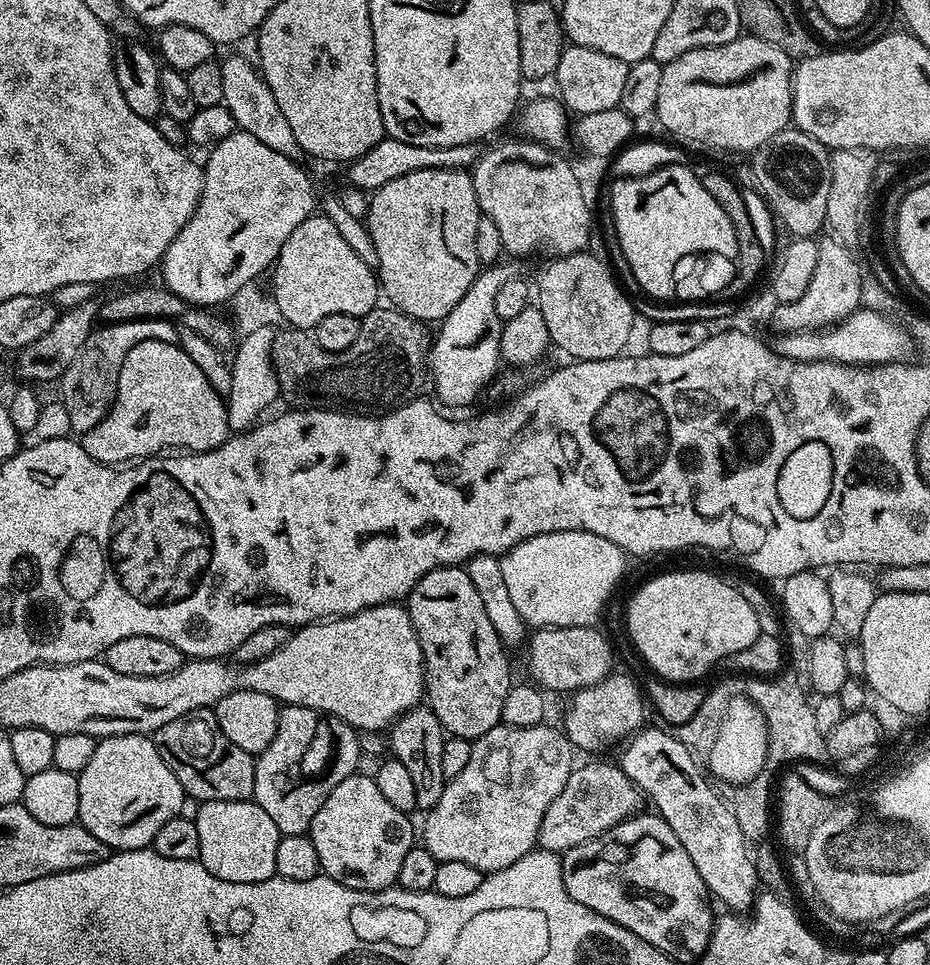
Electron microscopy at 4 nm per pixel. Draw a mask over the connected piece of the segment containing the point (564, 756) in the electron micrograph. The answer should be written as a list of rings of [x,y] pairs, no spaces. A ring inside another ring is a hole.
[[[499,723],[486,734],[482,734],[477,740],[472,741],[470,762],[466,762],[464,769],[453,780],[445,783],[442,790],[442,798],[438,798],[435,806],[429,809],[425,815],[427,818],[424,822],[424,840],[422,840],[422,844],[423,847],[430,850],[436,860],[440,862],[467,862],[468,865],[477,868],[479,872],[487,874],[502,870],[506,866],[514,866],[514,862],[518,862],[518,858],[522,858],[537,847],[538,826],[542,826],[542,818],[546,815],[546,809],[550,806],[550,802],[554,802],[554,798],[558,798],[558,794],[562,791],[562,786],[566,786],[566,778],[570,778],[574,767],[574,761],[572,761],[574,749],[568,741],[568,737],[564,735],[559,727],[548,727],[547,723],[539,724],[538,726],[526,726],[525,728],[515,728],[514,726],[506,726]]]

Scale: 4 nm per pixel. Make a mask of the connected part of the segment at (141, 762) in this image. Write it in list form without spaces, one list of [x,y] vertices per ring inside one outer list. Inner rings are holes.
[[[126,734],[125,736],[106,736],[97,743],[94,758],[78,773],[78,823],[90,830],[98,842],[106,842],[109,850],[129,852],[135,848],[147,848],[154,834],[170,822],[170,818],[181,815],[180,808],[186,801],[184,787],[174,778],[170,766],[162,762],[158,754],[155,739],[144,734]]]

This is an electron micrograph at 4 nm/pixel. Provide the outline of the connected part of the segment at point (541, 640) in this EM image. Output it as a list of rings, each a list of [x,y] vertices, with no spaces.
[[[596,626],[535,629],[526,644],[528,668],[533,676],[531,679],[549,693],[552,691],[571,694],[579,688],[600,684],[612,675],[614,665],[612,665],[612,644],[598,629]]]

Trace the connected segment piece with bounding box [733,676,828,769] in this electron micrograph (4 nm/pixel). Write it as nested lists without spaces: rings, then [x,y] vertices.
[[[794,677],[781,678],[738,678],[733,684],[744,692],[756,698],[756,701],[764,707],[768,716],[768,756],[767,767],[769,769],[784,766],[784,756],[788,756],[793,762],[799,760],[824,760],[828,755],[828,746],[825,733],[820,733],[820,724],[816,721],[816,712],[808,705],[800,684]]]

